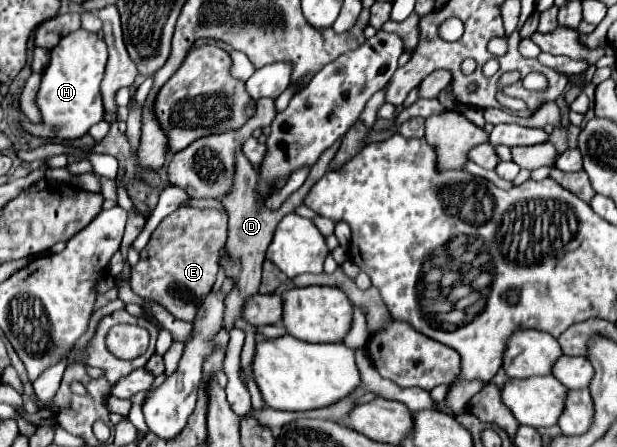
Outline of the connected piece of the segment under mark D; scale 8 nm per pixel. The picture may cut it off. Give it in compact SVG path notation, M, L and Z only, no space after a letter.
M242 149L236 151L236 175L232 179L232 191L228 191L228 195L224 195L224 199L220 199L220 203L224 205L224 209L230 215L230 223L228 223L228 241L226 241L226 253L220 259L220 265L226 271L226 277L230 277L234 281L234 289L226 295L224 303L226 303L226 311L224 311L224 329L230 331L234 327L234 321L242 317L242 307L244 301L258 293L260 287L260 271L262 271L262 263L264 263L264 255L268 249L268 243L272 241L274 229L278 225L278 221L292 213L298 205L302 205L304 195L310 191L310 187L314 185L314 175L310 173L306 183L294 191L280 209L272 211L268 209L264 203L260 203L260 199L256 199L256 183L250 183L250 179L256 179L256 171L252 167L252 163L244 157Z

